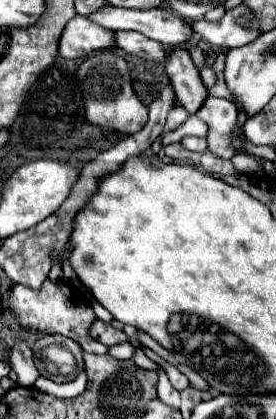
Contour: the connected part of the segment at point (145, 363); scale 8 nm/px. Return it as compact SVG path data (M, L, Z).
M135 348L135 352L132 360L140 368L143 368L146 370L153 370L159 373L158 365L154 361L149 359L144 353L144 351L140 348Z

